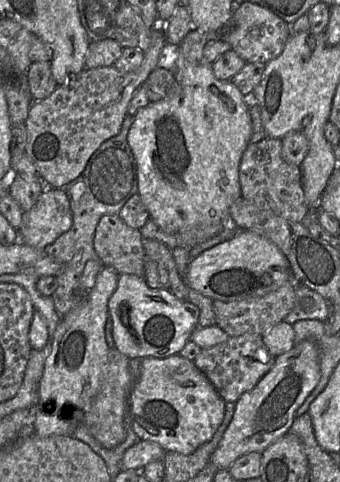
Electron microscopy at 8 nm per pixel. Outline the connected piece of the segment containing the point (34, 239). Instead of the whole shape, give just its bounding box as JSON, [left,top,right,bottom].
[18,188,73,250]

